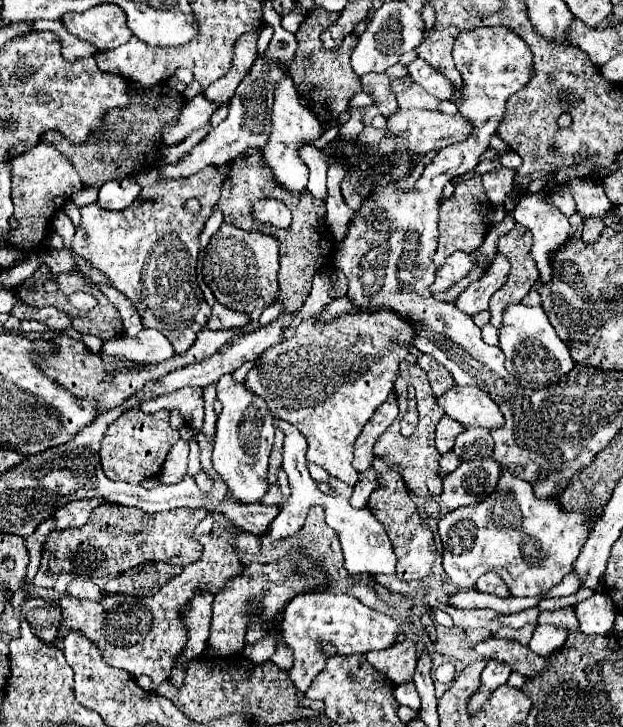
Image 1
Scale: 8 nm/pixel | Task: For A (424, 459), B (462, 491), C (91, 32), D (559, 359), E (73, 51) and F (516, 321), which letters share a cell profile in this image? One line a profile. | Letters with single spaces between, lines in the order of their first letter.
A
B
C
D F
E

